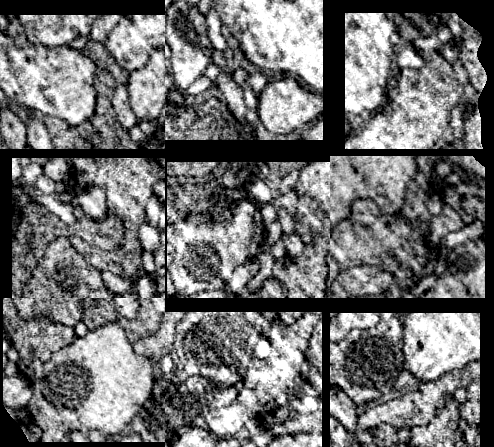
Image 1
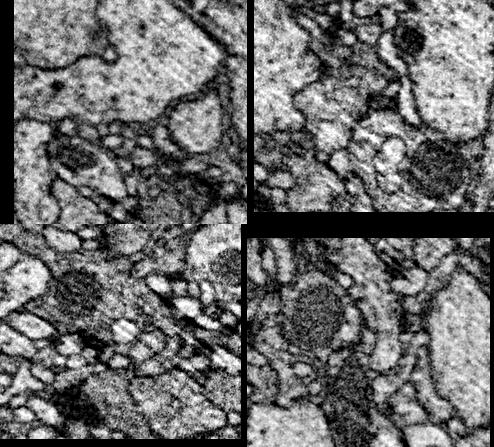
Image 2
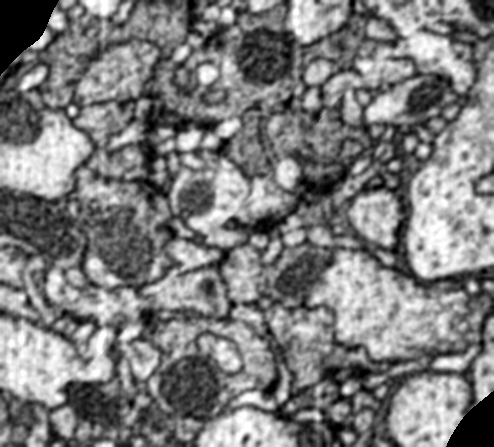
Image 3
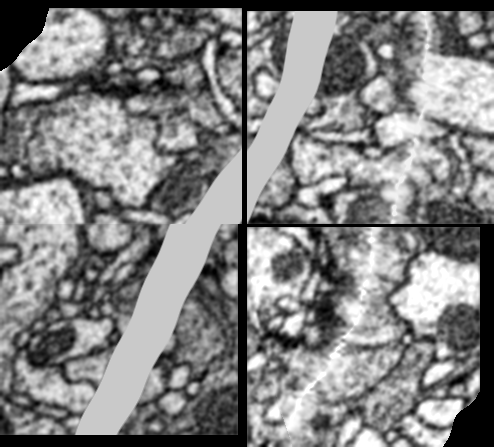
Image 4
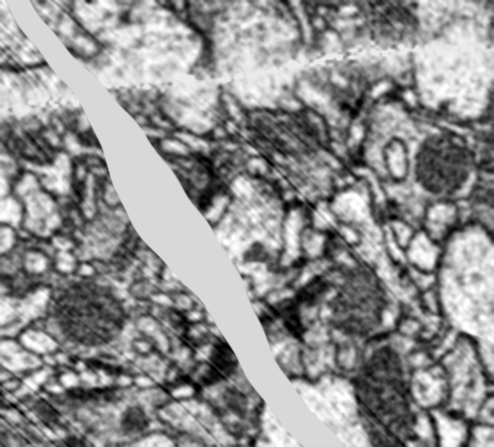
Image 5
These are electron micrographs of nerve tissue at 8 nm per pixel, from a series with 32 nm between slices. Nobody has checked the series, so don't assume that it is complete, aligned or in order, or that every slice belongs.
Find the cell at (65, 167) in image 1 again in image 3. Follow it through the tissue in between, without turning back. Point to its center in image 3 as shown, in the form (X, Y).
(228, 16)

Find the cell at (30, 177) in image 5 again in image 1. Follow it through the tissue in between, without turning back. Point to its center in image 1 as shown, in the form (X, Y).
(147, 89)

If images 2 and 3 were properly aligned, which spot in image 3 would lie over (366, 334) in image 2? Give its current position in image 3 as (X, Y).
(85, 280)

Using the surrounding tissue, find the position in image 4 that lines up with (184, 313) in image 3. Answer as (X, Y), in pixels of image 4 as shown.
(335, 137)

